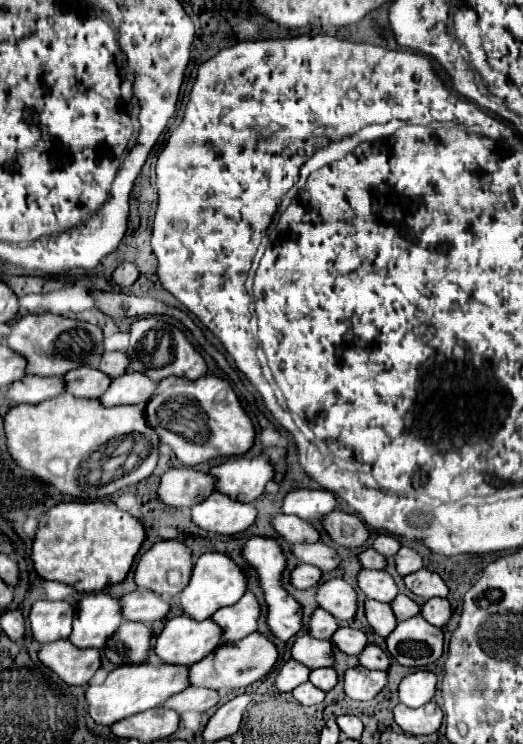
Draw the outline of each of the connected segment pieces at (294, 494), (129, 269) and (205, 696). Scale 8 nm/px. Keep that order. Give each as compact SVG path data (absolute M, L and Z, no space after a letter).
M294 489L284 497L282 513L298 515L310 523L320 521L336 509L336 497L324 489Z
M122 263L112 273L112 281L122 285L122 287L128 287L138 279L138 275L140 275L140 271L138 271L138 267L134 263Z
M188 687L184 691L180 691L178 695L170 697L164 707L174 709L178 713L186 713L186 711L206 711L210 707L214 707L220 701L218 691L208 691L206 687Z

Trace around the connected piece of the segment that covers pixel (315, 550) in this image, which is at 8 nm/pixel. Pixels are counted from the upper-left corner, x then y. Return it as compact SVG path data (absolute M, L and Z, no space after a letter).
M322 541L318 543L308 543L308 545L292 545L292 553L298 557L302 563L310 563L320 567L322 571L334 571L340 565L340 555L334 547L324 545Z

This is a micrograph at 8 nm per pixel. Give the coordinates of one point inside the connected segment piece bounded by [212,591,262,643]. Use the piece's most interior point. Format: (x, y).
(238, 620)

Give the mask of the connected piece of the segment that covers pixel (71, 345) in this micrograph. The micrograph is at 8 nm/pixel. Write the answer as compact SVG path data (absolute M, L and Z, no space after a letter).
M56 313L24 315L12 325L10 335L6 337L6 345L26 357L26 373L34 375L66 375L70 369L84 367L86 363L88 367L98 367L100 355L104 353L102 329L98 325L68 319Z

